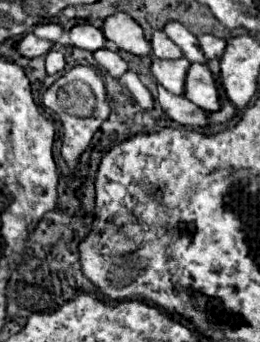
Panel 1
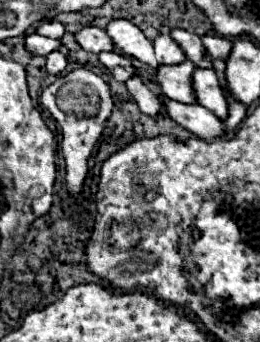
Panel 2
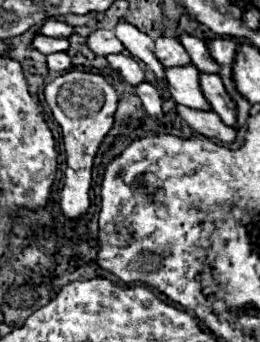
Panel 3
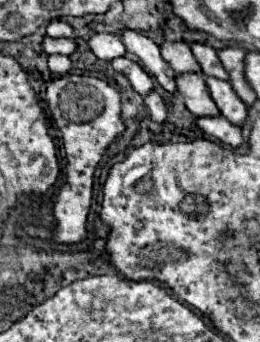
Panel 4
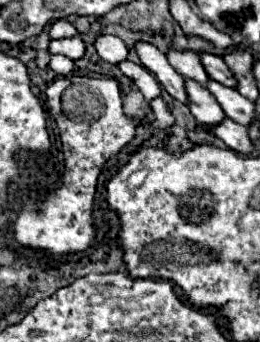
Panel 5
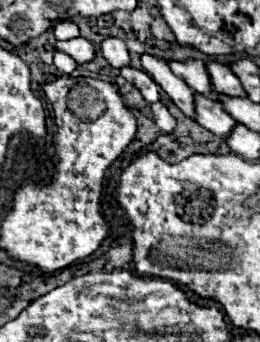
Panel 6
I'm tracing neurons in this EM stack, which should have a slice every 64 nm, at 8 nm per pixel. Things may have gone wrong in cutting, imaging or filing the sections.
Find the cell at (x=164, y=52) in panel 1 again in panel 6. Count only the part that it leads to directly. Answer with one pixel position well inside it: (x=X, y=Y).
(x=194, y=73)

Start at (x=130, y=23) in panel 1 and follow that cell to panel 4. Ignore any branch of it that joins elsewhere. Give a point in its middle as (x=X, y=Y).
(x=150, y=54)

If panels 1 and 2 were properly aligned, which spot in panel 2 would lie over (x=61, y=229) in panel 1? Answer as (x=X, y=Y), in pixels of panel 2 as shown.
(x=61, y=227)

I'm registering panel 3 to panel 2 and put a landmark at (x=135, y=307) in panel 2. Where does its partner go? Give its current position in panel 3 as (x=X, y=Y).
(x=133, y=306)

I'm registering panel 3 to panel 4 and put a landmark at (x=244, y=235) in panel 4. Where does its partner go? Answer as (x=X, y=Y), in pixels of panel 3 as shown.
(x=246, y=233)

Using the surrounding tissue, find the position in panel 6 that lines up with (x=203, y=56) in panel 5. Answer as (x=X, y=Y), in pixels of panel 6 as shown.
(x=201, y=59)

